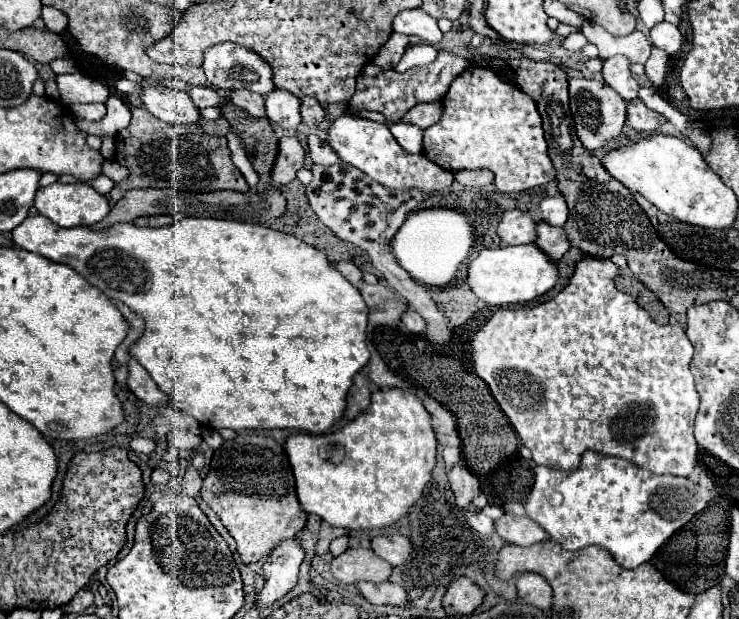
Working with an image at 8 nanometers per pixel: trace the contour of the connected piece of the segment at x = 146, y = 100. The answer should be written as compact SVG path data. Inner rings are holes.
M146 86L142 90L142 104L150 114L168 124L196 124L200 122L200 112L192 98L184 90Z

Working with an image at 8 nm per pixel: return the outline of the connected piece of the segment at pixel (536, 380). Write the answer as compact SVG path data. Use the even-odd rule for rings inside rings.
M588 256L580 260L568 286L550 302L534 308L500 308L494 312L472 336L466 358L488 384L522 444L532 450L536 464L576 470L582 454L592 450L624 458L658 476L690 476L698 458L698 454L690 452L698 450L692 428L700 404L690 372L694 348L678 324L658 326L630 294L620 292L614 284L618 274L618 266L606 258Z

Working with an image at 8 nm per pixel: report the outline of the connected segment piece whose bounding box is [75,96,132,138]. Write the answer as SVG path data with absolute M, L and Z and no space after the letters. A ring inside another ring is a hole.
M110 96L106 100L106 108L108 108L108 114L98 122L76 118L77 127L82 132L86 132L90 136L98 136L98 138L116 136L120 130L124 130L130 124L130 118L132 118L130 108L118 96Z

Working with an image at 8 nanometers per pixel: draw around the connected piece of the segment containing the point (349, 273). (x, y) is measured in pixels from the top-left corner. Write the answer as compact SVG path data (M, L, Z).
M342 260L338 264L334 264L352 284L360 284L362 282L362 270L352 262L352 260Z

